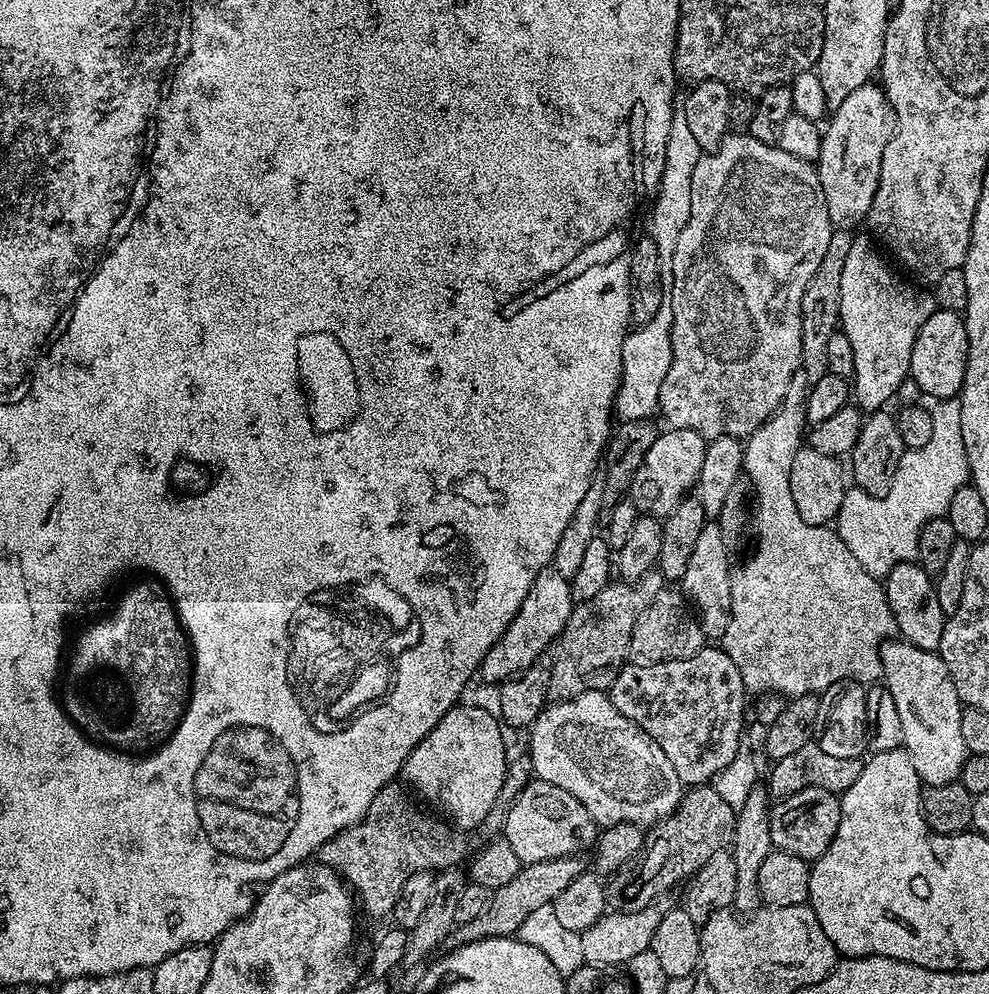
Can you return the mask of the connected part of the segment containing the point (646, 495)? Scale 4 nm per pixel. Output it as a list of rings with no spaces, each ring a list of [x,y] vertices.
[[[669,427],[661,431],[654,446],[646,450],[646,458],[632,479],[630,498],[636,503],[636,509],[649,516],[669,516],[674,506],[697,487],[705,455],[705,437],[699,436],[695,430]]]

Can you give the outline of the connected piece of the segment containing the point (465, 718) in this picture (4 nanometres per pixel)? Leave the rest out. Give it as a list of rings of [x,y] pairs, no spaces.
[[[463,704],[451,708],[442,722],[438,722],[438,726],[434,726],[418,746],[414,746],[404,763],[402,780],[409,789],[413,788],[411,791],[417,797],[420,795],[434,807],[441,808],[445,812],[443,815],[457,829],[479,829],[500,800],[510,756],[504,753],[505,729],[501,721],[484,708]]]

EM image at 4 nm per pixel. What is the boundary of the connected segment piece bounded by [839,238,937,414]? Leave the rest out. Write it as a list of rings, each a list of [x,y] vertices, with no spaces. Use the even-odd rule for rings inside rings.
[[[853,239],[850,254],[846,254],[839,322],[854,350],[854,400],[868,414],[883,409],[887,405],[884,403],[895,397],[898,386],[909,379],[914,338],[918,338],[926,318],[937,310],[933,293],[907,284],[880,257],[881,249],[872,244]]]

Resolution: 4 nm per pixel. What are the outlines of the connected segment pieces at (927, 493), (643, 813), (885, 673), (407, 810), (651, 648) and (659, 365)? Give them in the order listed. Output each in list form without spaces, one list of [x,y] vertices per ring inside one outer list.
[[[959,399],[938,400],[931,405],[932,437],[926,446],[910,448],[898,462],[898,474],[890,494],[868,496],[859,486],[845,491],[834,521],[836,533],[846,542],[846,550],[858,558],[866,574],[886,578],[903,560],[918,557],[920,532],[934,518],[945,515],[951,498],[969,483],[966,446],[962,442],[962,406]]]
[[[587,692],[586,694],[578,694],[578,698],[549,703],[533,722],[530,735],[532,737],[528,740],[526,752],[531,759],[535,779],[546,782],[550,786],[558,786],[558,790],[566,790],[566,794],[574,794],[574,798],[578,798],[578,802],[582,802],[582,806],[586,806],[586,810],[596,820],[597,825],[639,824],[651,826],[657,820],[665,820],[680,804],[682,785],[678,774],[674,774],[674,766],[670,766],[670,758],[666,758],[666,754],[662,754],[662,746],[658,746],[658,742],[654,742],[639,726],[630,722],[630,718],[618,714],[618,710],[612,705],[611,699],[603,692]]]
[[[892,638],[880,649],[882,683],[894,698],[898,719],[902,721],[902,747],[910,754],[910,762],[921,785],[942,786],[953,783],[969,757],[966,742],[962,742],[962,714],[958,690],[935,652],[918,650],[918,646]]]
[[[396,782],[378,790],[364,817],[327,840],[318,853],[319,863],[343,877],[359,907],[372,916],[387,917],[391,913],[392,903],[410,874],[439,874],[449,865],[459,865],[460,852],[452,848],[453,829],[443,819],[435,820],[415,808],[413,797],[404,796],[403,791],[405,789]]]
[[[665,590],[650,602],[648,609],[638,618],[630,638],[627,663],[634,666],[654,666],[662,662],[678,662],[698,654],[706,646],[704,631],[696,619],[683,591]]]
[[[661,310],[650,322],[629,331],[622,342],[622,378],[616,395],[615,415],[621,421],[650,420],[657,415],[662,394],[662,381],[672,361],[672,313]]]

